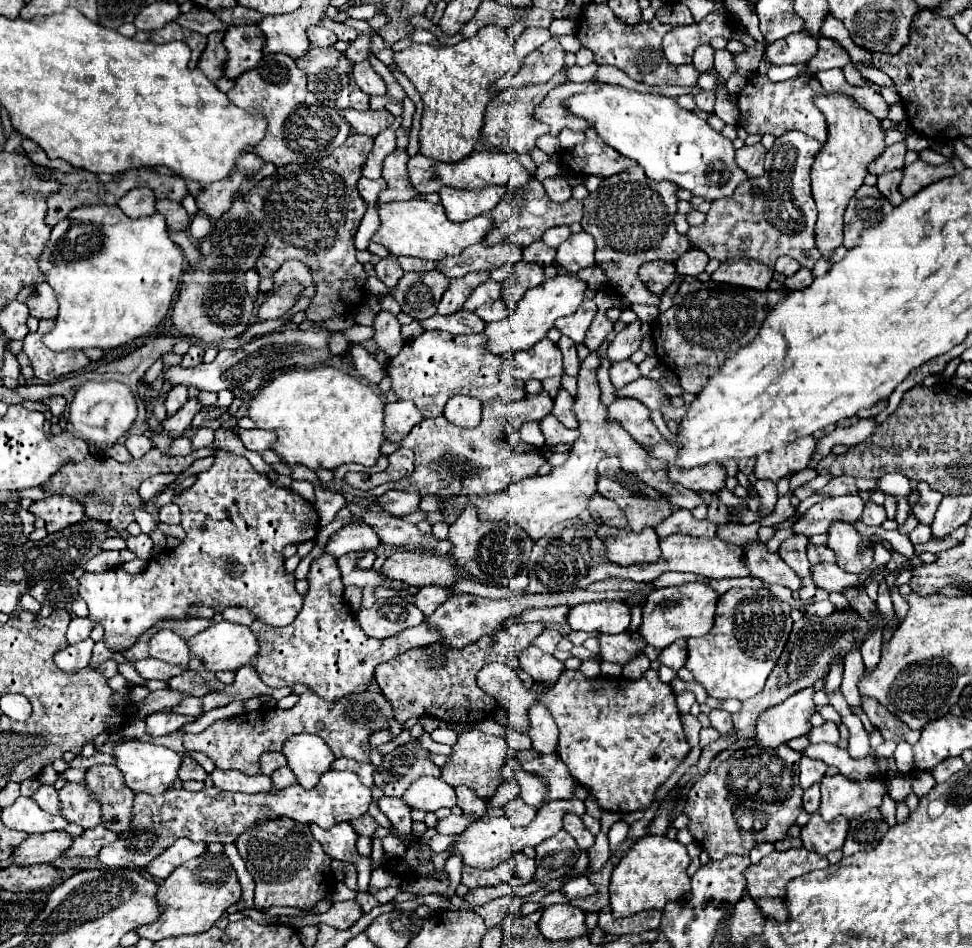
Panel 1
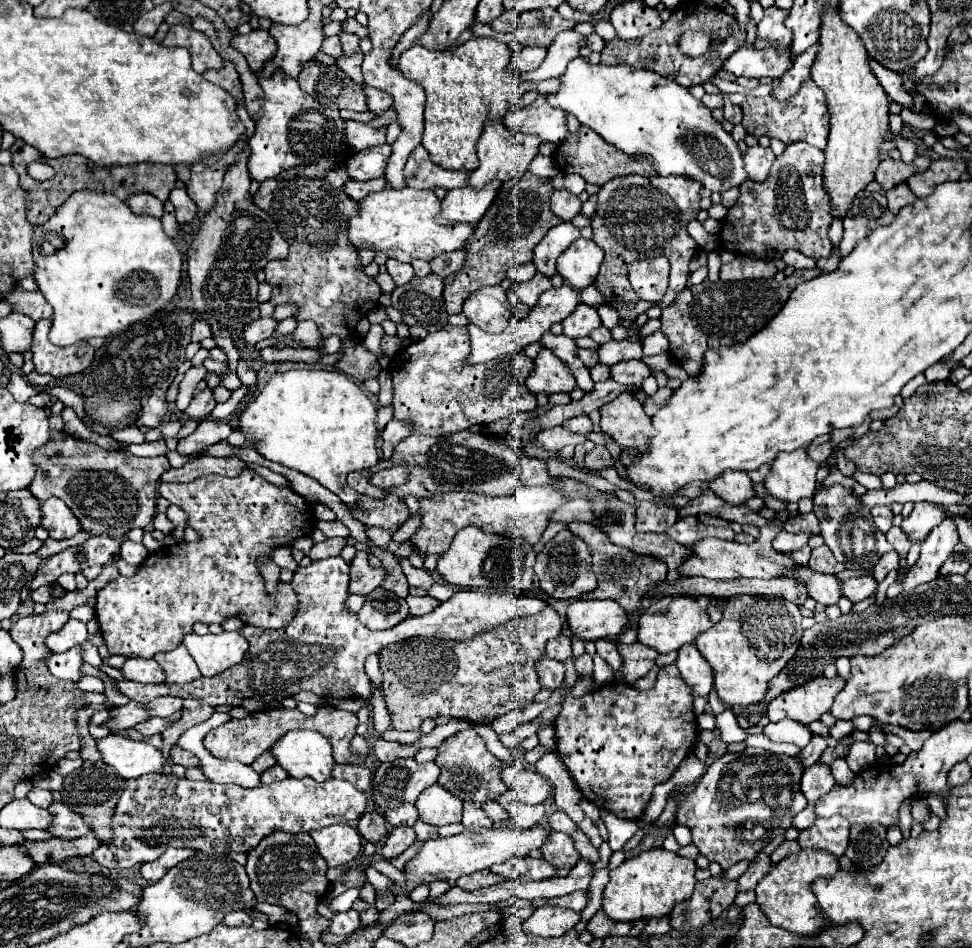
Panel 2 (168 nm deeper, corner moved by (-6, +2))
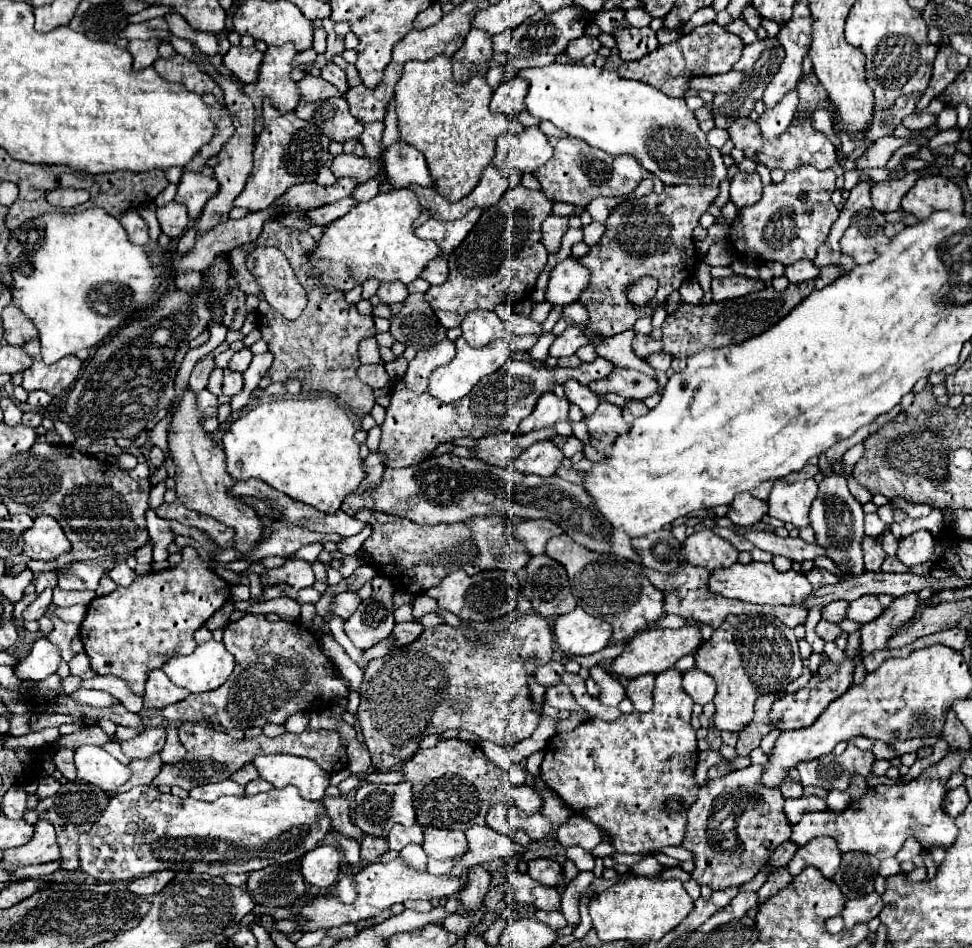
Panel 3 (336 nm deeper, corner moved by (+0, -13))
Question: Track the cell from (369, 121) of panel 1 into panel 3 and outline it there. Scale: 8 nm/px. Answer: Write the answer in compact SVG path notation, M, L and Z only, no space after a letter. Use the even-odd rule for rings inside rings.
M337 155L331 163L331 173L337 179L349 177L349 179L357 179L357 183L367 183L371 181L377 173L379 173L381 165L379 161L367 159L367 157L355 157L355 155Z

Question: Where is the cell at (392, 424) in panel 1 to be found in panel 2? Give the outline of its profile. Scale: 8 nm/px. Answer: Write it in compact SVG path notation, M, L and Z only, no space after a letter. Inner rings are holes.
M391 420L387 426L385 426L385 430L383 430L383 458L391 458L391 452L393 452L393 448L397 446L397 442L401 440L401 438L405 438L405 436L409 436L411 434L411 430L413 430L413 424L405 424L405 420Z

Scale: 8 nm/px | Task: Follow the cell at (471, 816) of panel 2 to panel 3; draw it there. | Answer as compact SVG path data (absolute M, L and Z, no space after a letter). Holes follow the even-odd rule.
M475 865L467 871L467 883L459 891L459 901L461 901L465 911L475 913L483 905L489 883L491 883L491 873L485 867Z

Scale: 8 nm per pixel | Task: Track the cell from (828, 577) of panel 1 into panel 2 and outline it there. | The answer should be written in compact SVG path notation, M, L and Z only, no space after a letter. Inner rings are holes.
M863 574L863 576L851 576L841 580L841 592L851 600L851 602L859 602L869 598L875 592L877 584L873 580L871 574Z

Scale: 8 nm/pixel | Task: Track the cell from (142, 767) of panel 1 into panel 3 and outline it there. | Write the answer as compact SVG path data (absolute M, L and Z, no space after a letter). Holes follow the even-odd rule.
M83 745L75 749L75 769L79 781L97 785L103 791L115 791L131 775L127 765L121 765L103 747L95 745Z

